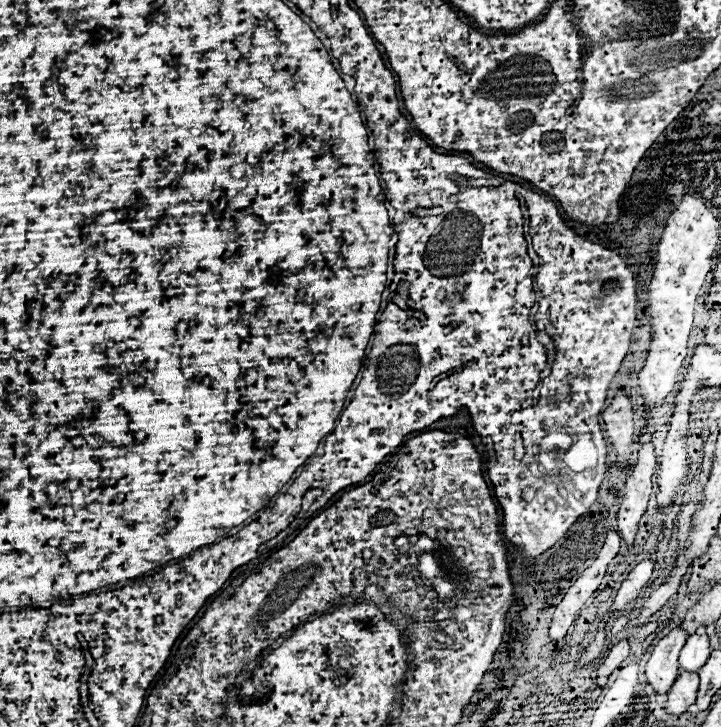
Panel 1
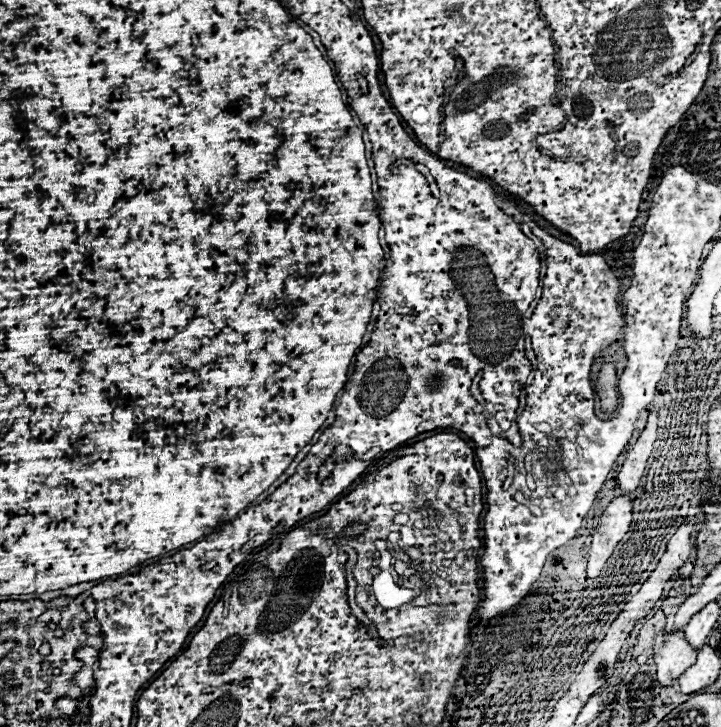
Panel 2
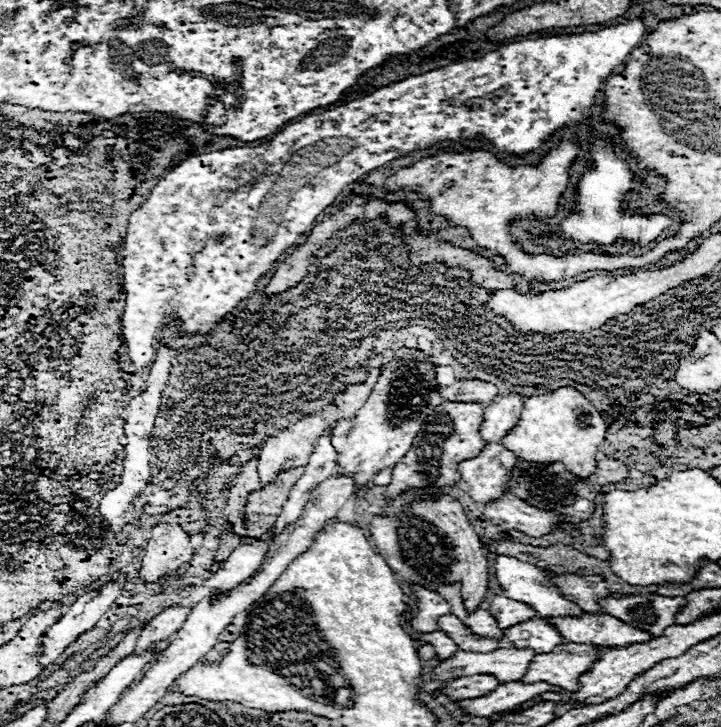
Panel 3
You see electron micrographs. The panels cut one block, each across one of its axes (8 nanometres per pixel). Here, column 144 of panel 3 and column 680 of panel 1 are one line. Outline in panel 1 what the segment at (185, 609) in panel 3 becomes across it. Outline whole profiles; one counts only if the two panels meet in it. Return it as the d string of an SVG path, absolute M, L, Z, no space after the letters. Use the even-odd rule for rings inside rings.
M676 626L668 636L658 640L652 650L652 656L646 664L646 676L658 694L666 694L672 680L678 676L678 652L682 650L686 636L686 630L682 626Z

